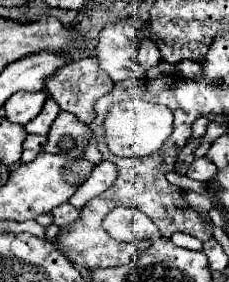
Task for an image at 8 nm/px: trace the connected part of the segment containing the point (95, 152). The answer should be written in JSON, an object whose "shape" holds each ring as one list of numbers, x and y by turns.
{"shape":[[94,136,90,139,89,144,85,148,85,157,94,165,99,164,102,161,102,155,98,149,98,143]]}

